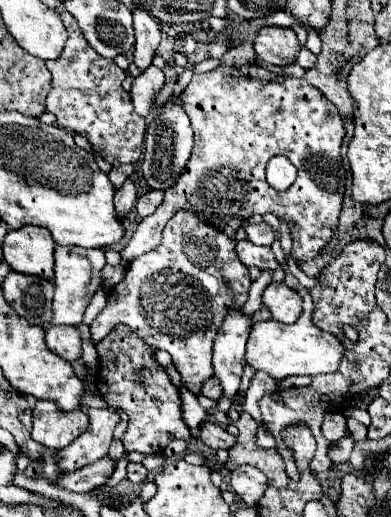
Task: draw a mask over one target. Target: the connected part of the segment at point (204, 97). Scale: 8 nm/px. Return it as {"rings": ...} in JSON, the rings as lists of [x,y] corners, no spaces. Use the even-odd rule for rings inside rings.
{"rings":[[[220,65],[214,71],[194,75],[190,85],[182,91],[182,107],[190,117],[194,129],[194,149],[184,171],[178,175],[174,185],[164,191],[166,195],[162,205],[154,211],[154,215],[138,223],[134,235],[122,251],[122,259],[132,261],[136,255],[158,247],[164,225],[178,209],[198,213],[206,223],[218,227],[218,231],[226,233],[230,239],[234,239],[236,231],[252,215],[266,215],[274,211],[278,219],[288,223],[294,241],[292,257],[298,263],[320,255],[320,251],[326,247],[326,243],[338,229],[338,217],[342,211],[342,197],[346,189],[346,171],[342,167],[340,157],[344,123],[338,115],[338,109],[316,87],[306,83],[306,79],[280,77],[258,65],[242,65],[240,69]],[[274,155],[288,157],[288,161],[298,169],[298,177],[288,191],[276,191],[266,181],[264,169]]]}

